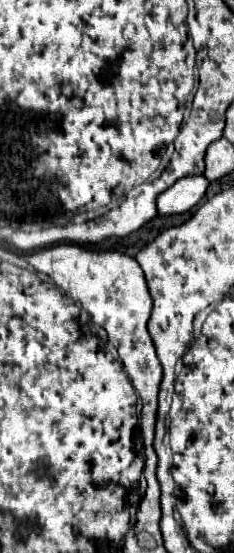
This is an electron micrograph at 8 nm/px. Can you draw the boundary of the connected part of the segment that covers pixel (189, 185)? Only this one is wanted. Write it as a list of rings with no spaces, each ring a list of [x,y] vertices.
[[[186,176],[180,178],[174,186],[162,192],[156,200],[158,216],[184,214],[192,206],[196,206],[208,188],[208,180],[204,176]]]

